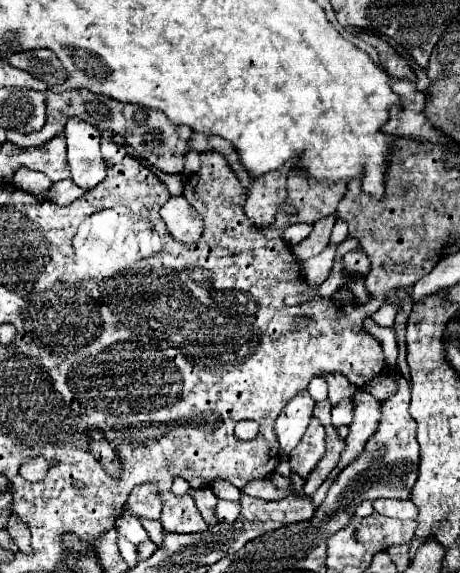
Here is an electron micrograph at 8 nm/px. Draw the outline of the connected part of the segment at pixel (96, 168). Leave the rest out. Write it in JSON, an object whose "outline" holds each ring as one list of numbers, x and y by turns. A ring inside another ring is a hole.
{"outline":[[68,117,64,135,68,141,68,165,72,181,82,189,96,187,106,177,106,165,100,152,100,133,82,119]]}

